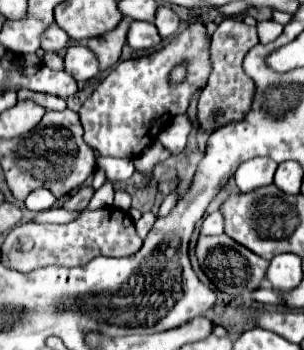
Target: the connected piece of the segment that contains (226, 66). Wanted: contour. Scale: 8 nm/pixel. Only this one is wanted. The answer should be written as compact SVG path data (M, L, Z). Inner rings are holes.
M225 18L211 40L211 64L213 72L209 78L209 84L203 88L197 104L197 118L201 128L205 130L217 130L219 126L225 126L231 120L243 118L247 114L247 108L251 108L253 102L253 82L243 72L241 64L245 54L259 42L257 28L243 24L239 18Z

